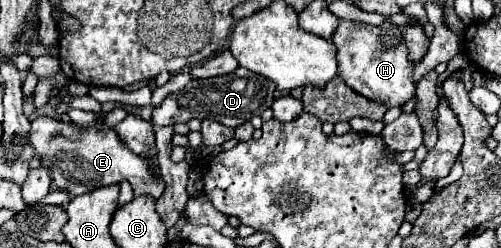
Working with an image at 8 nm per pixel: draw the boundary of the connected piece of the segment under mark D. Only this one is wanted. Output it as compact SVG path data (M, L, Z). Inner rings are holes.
M237 68L233 74L227 76L215 76L207 80L195 80L189 82L189 86L183 92L169 94L161 106L153 110L153 124L155 126L169 126L175 122L187 122L189 118L211 118L215 122L221 122L229 128L237 128L253 116L261 116L267 108L273 104L273 92L275 84L259 74L253 74L245 68Z

